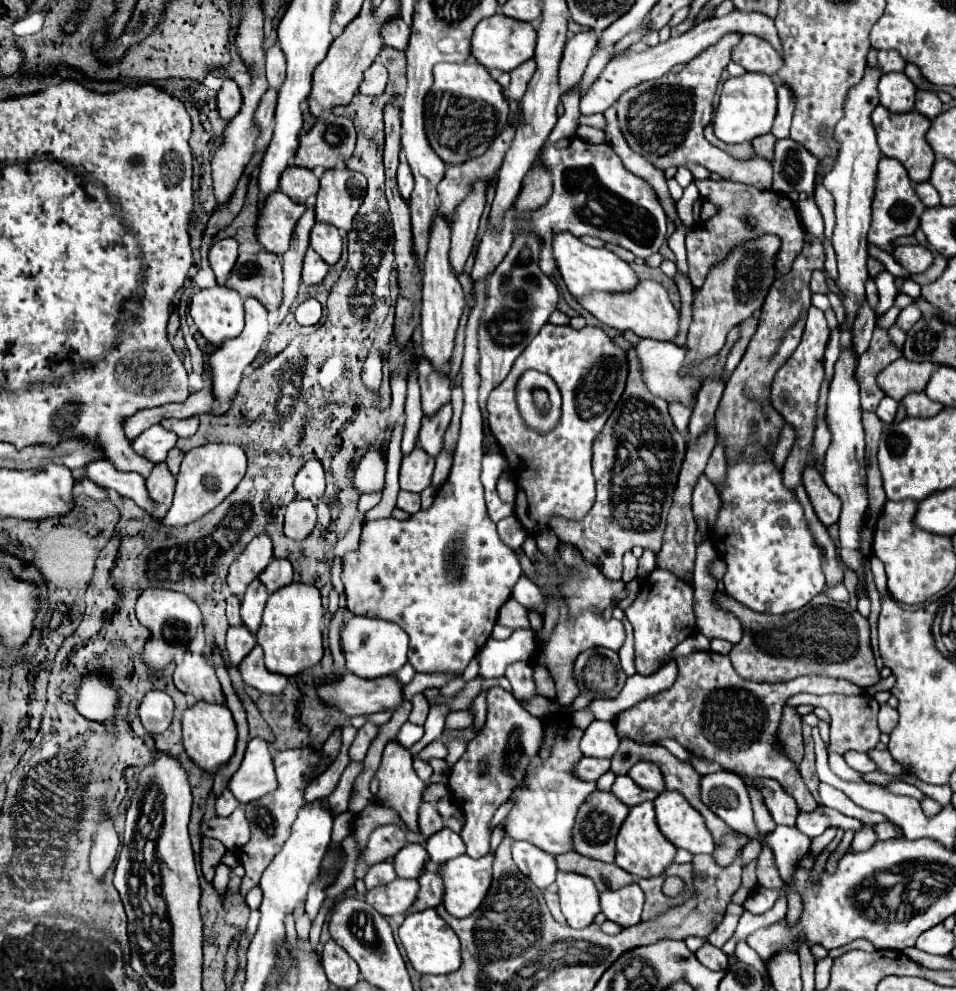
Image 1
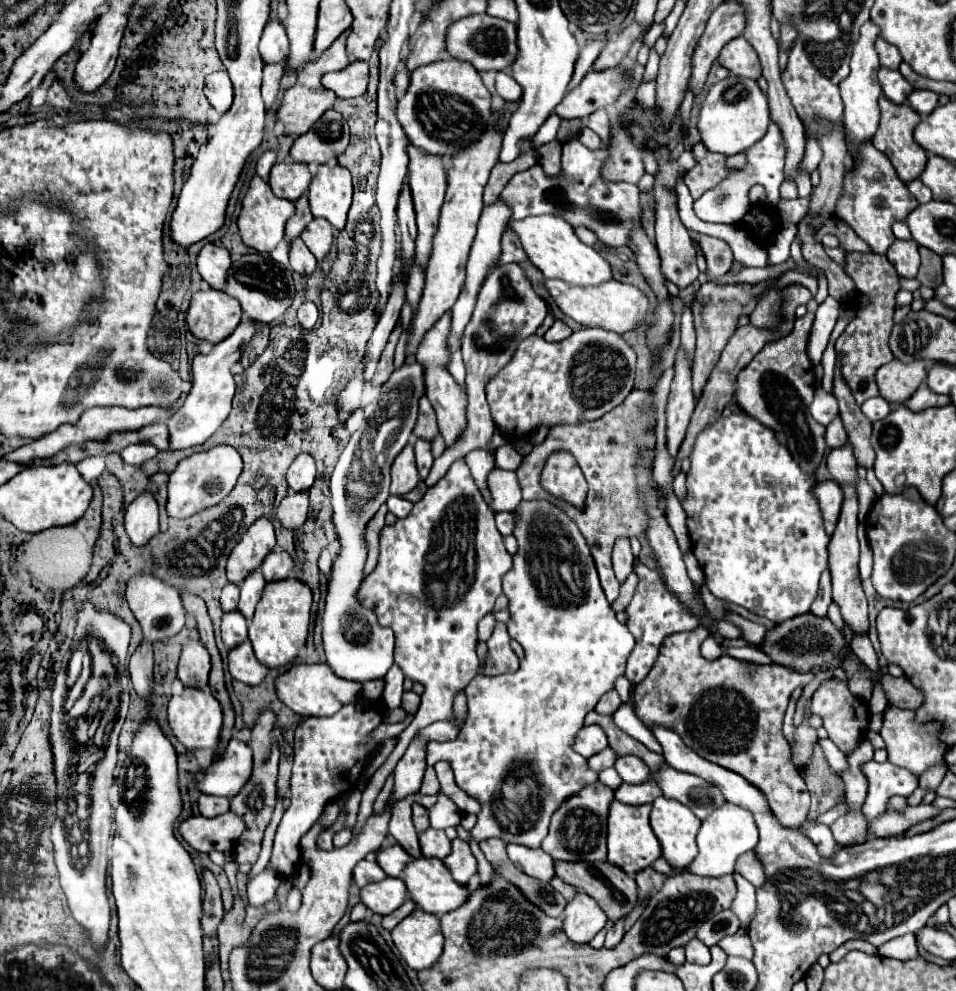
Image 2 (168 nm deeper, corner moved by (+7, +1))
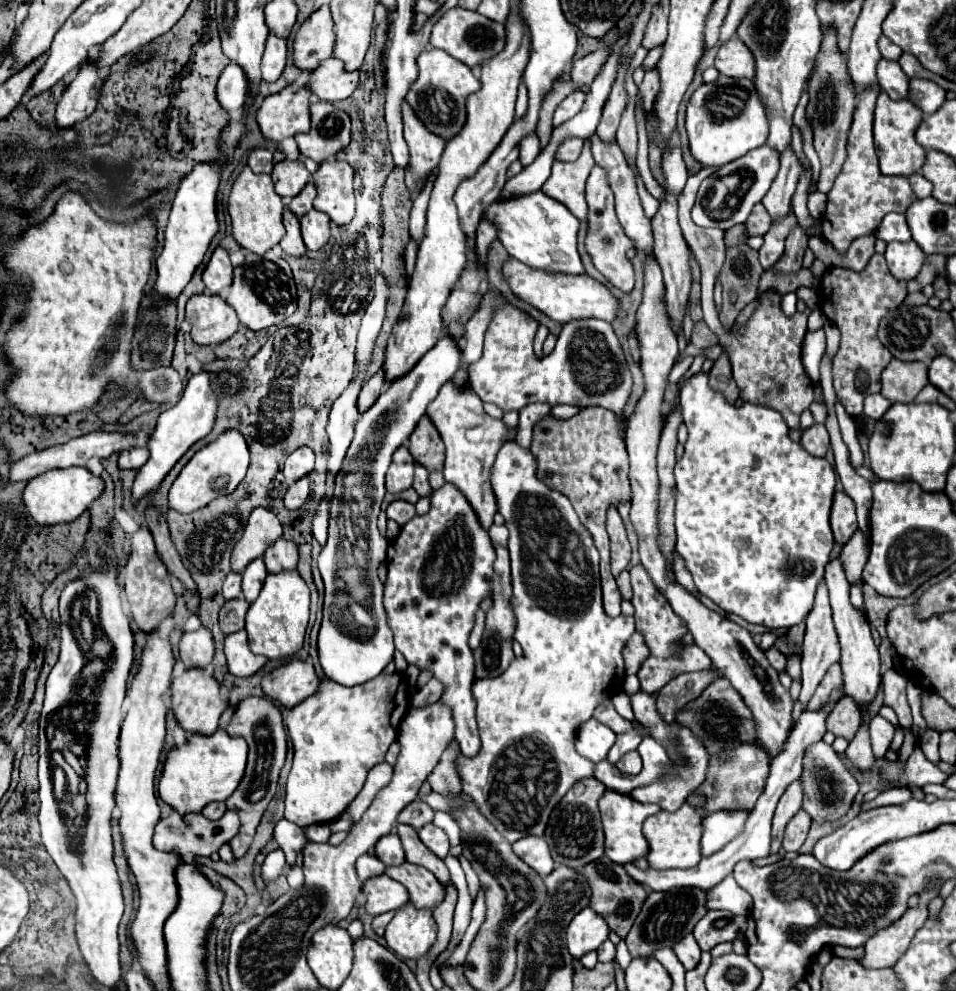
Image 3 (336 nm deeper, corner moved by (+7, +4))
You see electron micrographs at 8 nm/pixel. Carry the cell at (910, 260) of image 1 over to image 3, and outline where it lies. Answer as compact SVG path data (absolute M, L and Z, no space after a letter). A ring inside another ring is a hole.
M914 241L888 243L886 263L888 263L890 273L896 279L904 279L904 281L914 279L922 267L924 259L926 259L926 255L922 253L922 249L918 249L918 245Z

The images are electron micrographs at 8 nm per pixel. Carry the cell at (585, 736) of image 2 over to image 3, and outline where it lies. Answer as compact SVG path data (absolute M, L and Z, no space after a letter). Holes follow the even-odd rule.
M588 719L584 725L580 725L576 733L576 751L588 757L592 763L598 763L606 759L614 741L616 733L610 731L610 727L596 719Z

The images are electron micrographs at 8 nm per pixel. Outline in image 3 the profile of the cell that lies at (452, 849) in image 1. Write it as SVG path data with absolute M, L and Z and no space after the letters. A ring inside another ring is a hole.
M434 823L430 825L424 825L420 831L418 831L418 837L424 845L428 845L430 851L434 851L440 859L444 859L448 855L448 849L450 849L450 843L448 843L448 835L436 827Z

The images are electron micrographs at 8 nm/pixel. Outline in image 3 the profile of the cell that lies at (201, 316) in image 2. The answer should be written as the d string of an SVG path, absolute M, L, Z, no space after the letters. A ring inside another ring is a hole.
M194 295L186 303L186 321L198 345L218 345L238 331L238 317L218 295Z

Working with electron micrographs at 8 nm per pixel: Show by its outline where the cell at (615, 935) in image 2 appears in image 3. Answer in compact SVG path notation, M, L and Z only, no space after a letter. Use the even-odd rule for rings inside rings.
M606 941L606 943L598 949L598 961L600 961L600 963L612 961L614 955L616 955L616 947L612 945L612 941Z

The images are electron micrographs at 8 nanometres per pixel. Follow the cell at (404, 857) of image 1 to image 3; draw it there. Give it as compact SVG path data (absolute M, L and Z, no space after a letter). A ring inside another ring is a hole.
M388 833L376 843L376 857L384 865L402 865L404 863L404 849L400 837L396 833Z

